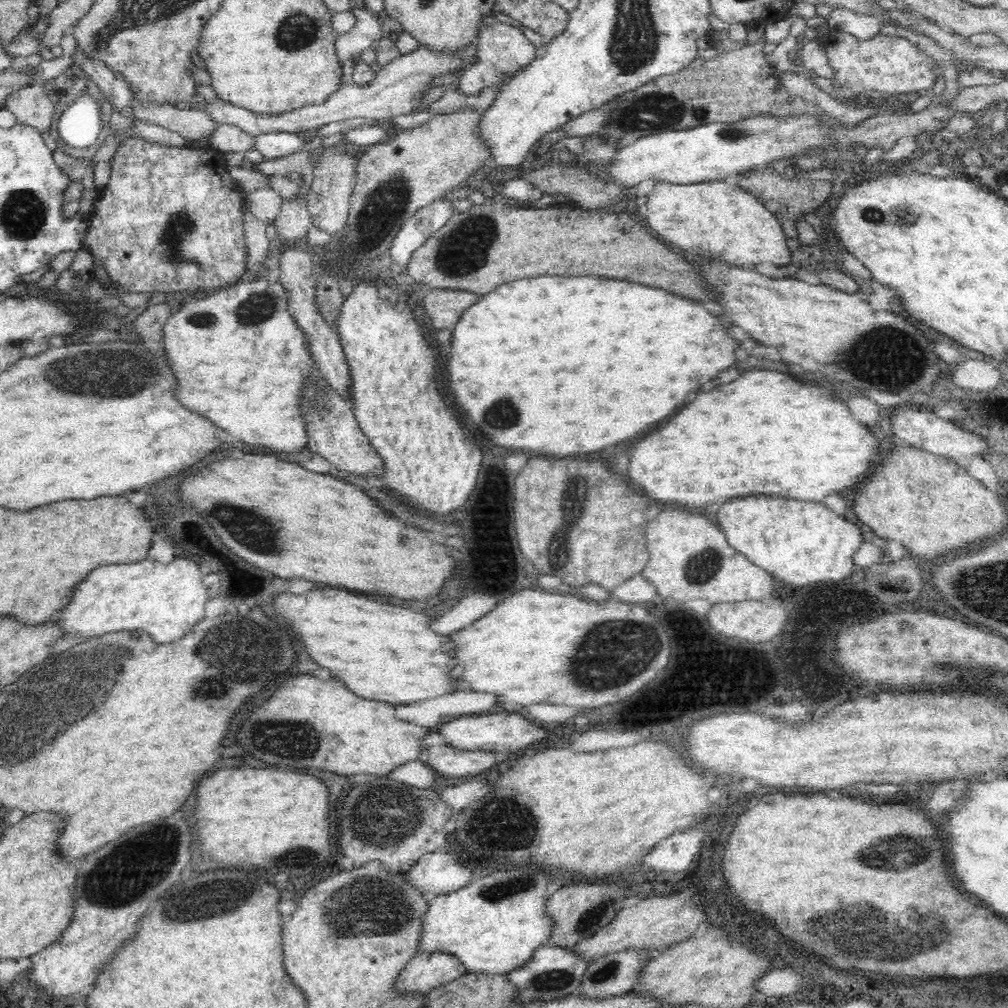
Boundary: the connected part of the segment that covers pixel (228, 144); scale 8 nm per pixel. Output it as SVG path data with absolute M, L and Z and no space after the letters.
M219 124L211 138L209 147L219 151L242 152L255 149L255 137L242 130L239 126Z

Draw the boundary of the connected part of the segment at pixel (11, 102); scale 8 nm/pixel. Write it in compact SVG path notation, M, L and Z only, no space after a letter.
M32 84L12 92L3 107L15 114L18 123L32 125L40 132L48 131L54 124L55 106L42 85Z

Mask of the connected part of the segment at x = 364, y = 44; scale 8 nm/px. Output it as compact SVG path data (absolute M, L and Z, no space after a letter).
M365 6L353 8L353 14L357 18L355 25L334 40L337 60L341 66L350 56L360 55L366 48L372 47L373 42L383 37L378 14Z

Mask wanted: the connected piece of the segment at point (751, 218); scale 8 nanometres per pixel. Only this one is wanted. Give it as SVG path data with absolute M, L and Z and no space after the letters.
M657 181L643 214L649 229L656 236L695 254L701 260L721 261L743 268L764 262L784 268L791 262L787 236L777 216L733 181L685 185Z

